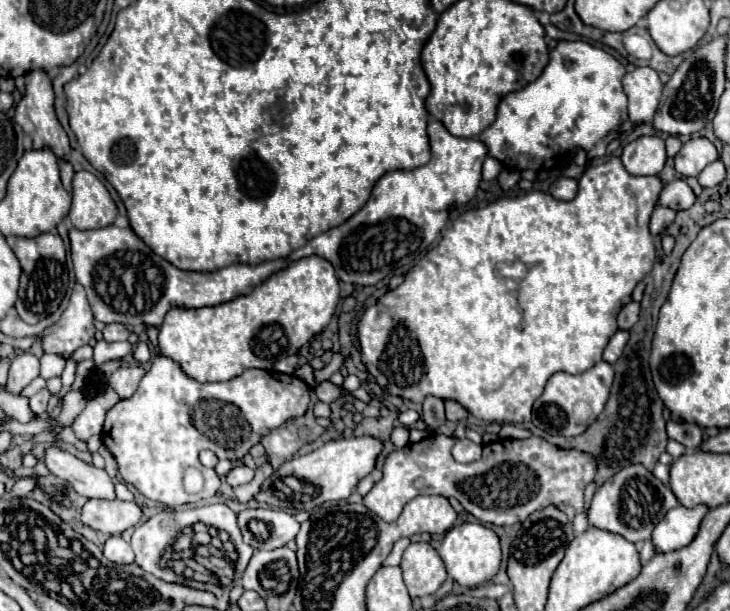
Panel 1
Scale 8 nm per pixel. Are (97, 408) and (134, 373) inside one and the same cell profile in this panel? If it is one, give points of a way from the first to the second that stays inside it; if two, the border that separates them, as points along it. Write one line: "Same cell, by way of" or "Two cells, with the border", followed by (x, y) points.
Two cells, with the border (108, 382), (108, 385), (110, 385), (110, 387), (112, 387), (112, 389), (114, 389), (114, 391), (116, 391), (116, 393), (121, 397), (121, 400)

